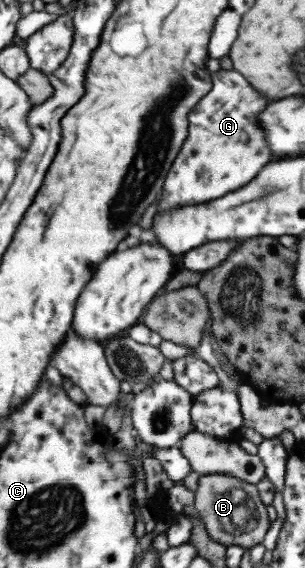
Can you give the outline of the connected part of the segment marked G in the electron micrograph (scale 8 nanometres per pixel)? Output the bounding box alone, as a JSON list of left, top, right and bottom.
[156,70,274,214]

